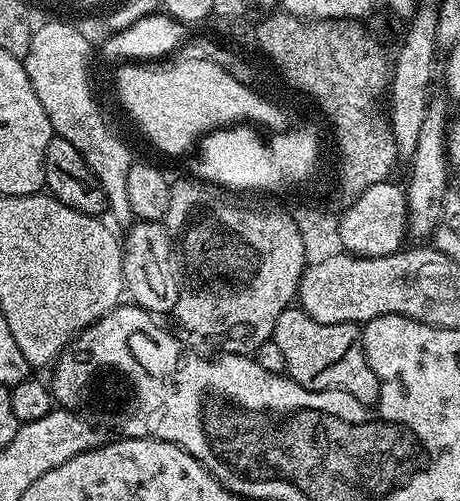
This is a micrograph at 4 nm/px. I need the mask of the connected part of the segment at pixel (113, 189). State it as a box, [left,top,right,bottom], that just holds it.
[26,19,135,226]

